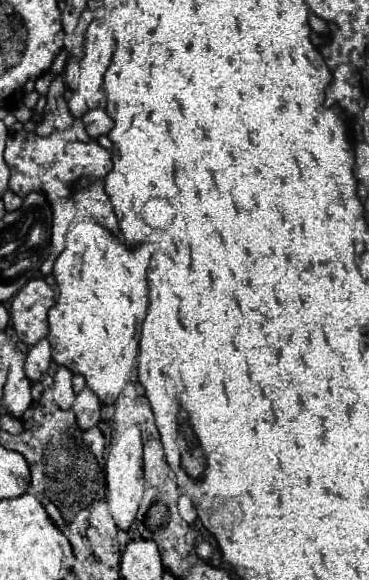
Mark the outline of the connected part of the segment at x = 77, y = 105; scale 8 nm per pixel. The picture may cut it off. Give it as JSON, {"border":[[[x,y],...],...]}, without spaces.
{"border":[[[73,93],[73,97],[69,99],[69,107],[71,107],[73,115],[85,115],[85,111],[89,109],[87,103],[85,103],[85,99],[79,93]]]}

